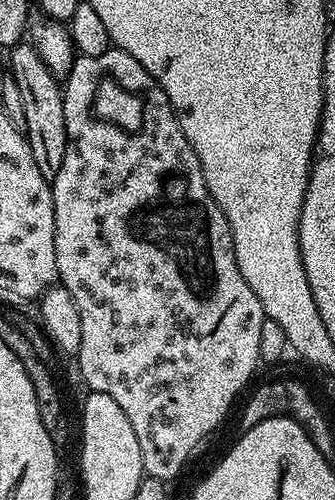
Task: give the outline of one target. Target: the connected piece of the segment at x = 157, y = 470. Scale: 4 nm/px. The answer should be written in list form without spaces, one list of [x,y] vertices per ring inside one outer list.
[[[118,49],[101,53],[101,57],[79,55],[70,74],[65,77],[63,108],[67,122],[65,161],[61,161],[61,169],[57,169],[57,177],[50,180],[50,184],[53,193],[58,282],[69,289],[69,293],[73,293],[73,301],[77,301],[77,313],[81,313],[81,349],[77,356],[79,375],[88,383],[91,391],[113,397],[113,401],[121,405],[125,417],[129,417],[129,425],[133,425],[133,433],[137,433],[137,445],[141,445],[146,478],[172,481],[182,473],[187,458],[198,449],[199,442],[222,425],[235,398],[244,394],[243,386],[250,381],[255,366],[260,366],[261,325],[265,318],[261,301],[257,301],[257,293],[253,293],[245,277],[241,277],[241,269],[237,269],[229,221],[205,185],[201,161],[181,129],[179,116],[165,89],[153,81],[149,72],[141,69],[141,61]]]

